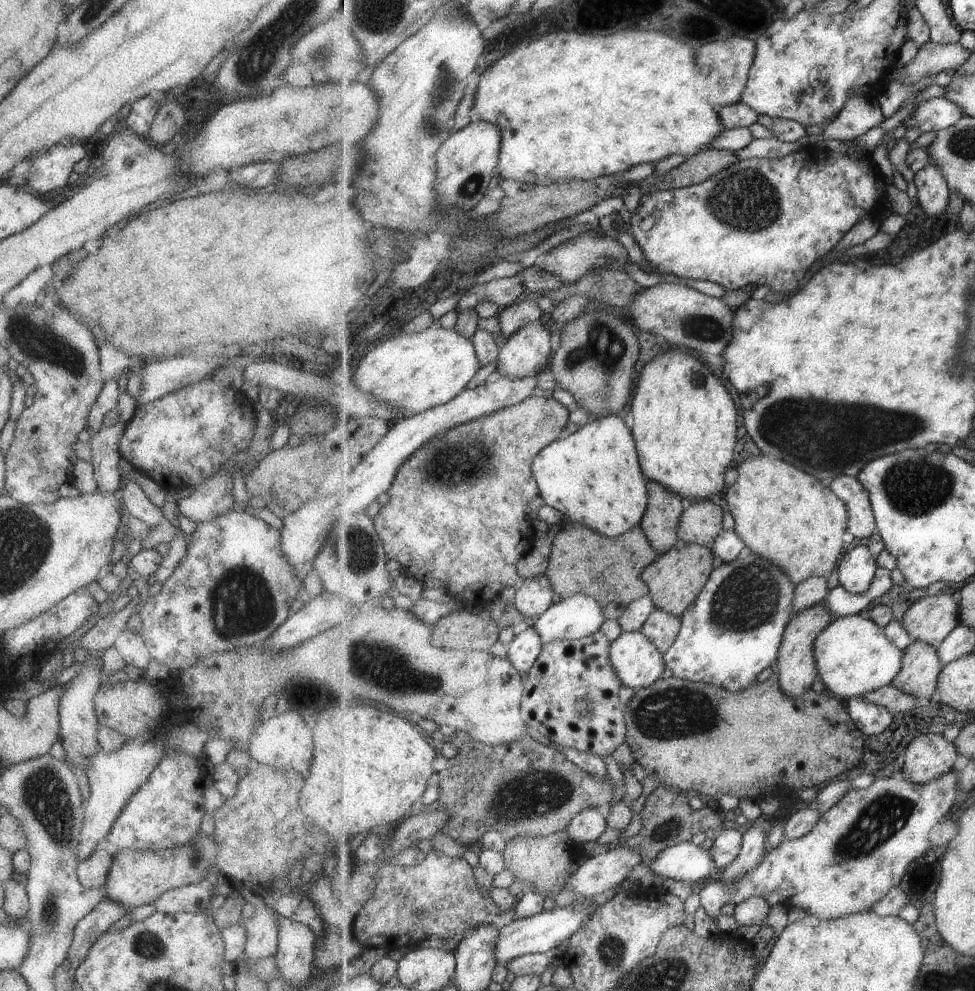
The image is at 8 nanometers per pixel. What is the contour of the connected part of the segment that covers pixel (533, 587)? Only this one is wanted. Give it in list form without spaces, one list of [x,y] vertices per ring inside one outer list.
[[[547,574],[527,579],[515,593],[515,607],[525,617],[539,618],[553,606],[554,586]]]

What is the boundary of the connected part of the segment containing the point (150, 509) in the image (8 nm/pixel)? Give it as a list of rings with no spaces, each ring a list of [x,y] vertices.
[[[129,479],[122,489],[121,502],[126,506],[129,514],[150,527],[157,526],[163,517],[161,509],[149,502],[143,489],[133,480]]]

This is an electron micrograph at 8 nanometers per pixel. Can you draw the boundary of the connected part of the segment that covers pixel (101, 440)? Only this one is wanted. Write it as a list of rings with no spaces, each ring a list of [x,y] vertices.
[[[125,423],[103,427],[96,434],[91,433],[87,441],[91,448],[91,461],[97,491],[114,493],[119,488],[121,470],[117,466],[120,458],[118,442],[125,430]]]

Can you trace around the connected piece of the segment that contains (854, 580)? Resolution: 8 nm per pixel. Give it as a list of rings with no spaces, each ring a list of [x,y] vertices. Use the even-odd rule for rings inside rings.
[[[854,546],[838,561],[839,584],[856,595],[866,593],[878,568],[877,560],[867,546]]]

